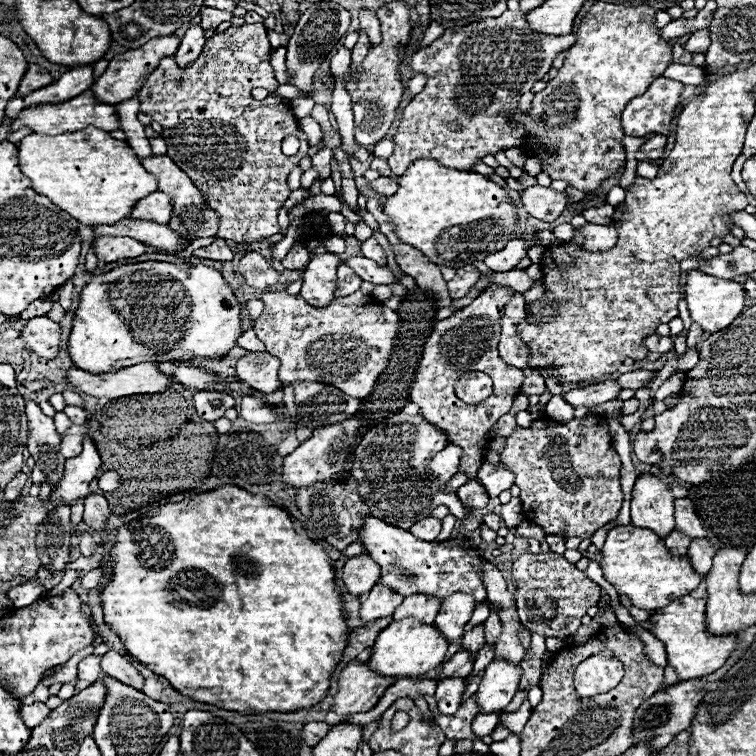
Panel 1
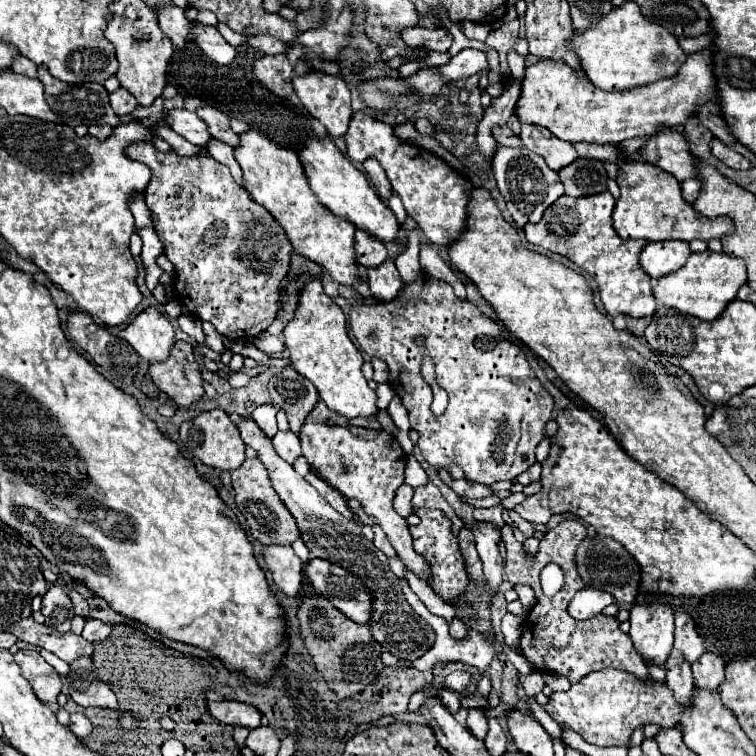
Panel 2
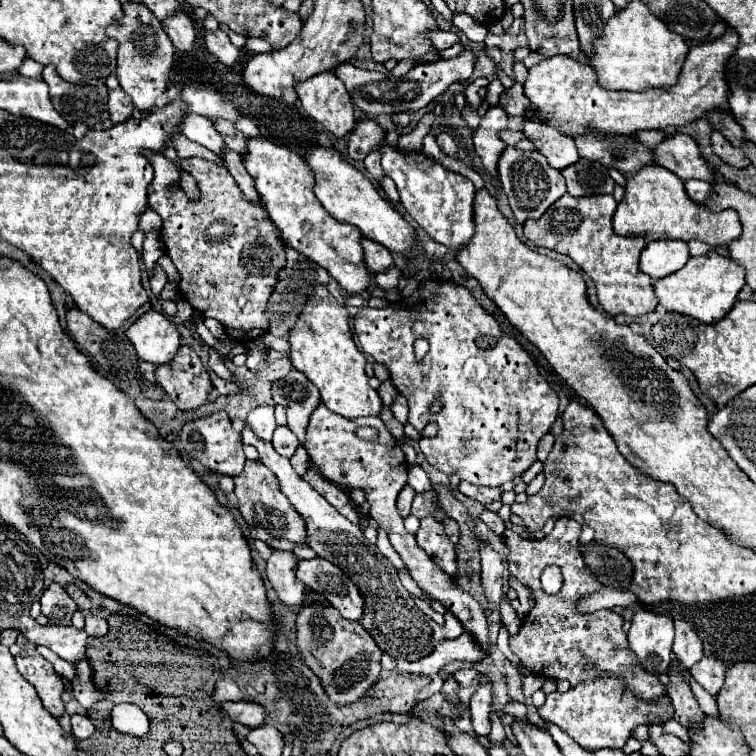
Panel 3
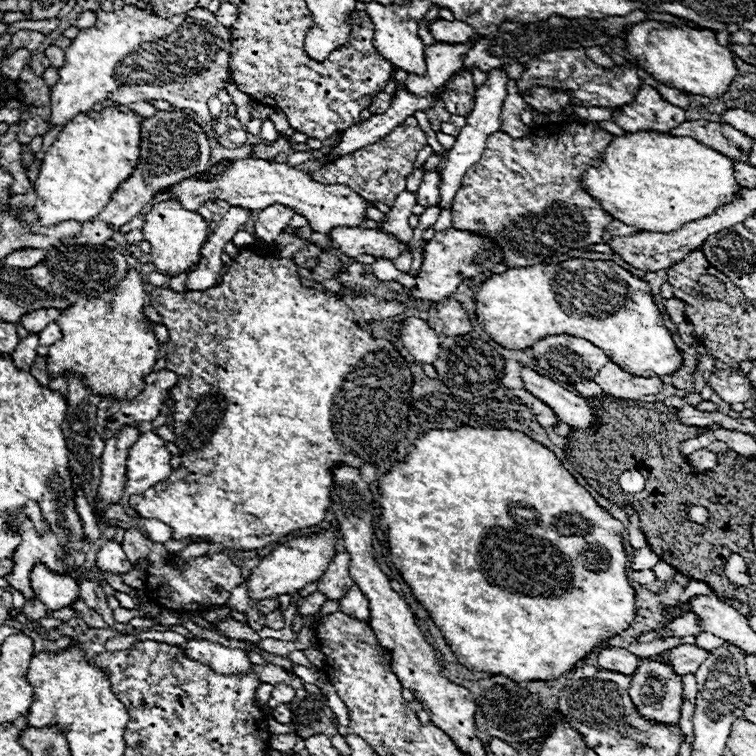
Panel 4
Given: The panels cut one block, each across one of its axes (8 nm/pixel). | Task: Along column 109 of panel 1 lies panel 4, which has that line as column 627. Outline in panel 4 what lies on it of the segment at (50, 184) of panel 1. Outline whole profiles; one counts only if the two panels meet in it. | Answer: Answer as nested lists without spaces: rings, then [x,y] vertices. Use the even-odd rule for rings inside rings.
[[[652,130],[614,136],[598,164],[584,172],[582,186],[612,218],[648,232],[672,232],[686,222],[710,216],[740,190],[730,158],[694,138]]]

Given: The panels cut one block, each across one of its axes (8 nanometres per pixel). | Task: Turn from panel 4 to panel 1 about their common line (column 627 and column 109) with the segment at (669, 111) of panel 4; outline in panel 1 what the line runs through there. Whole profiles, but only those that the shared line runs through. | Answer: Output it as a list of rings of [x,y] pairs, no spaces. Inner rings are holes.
[[[86,90],[80,96],[76,96],[72,100],[66,100],[66,102],[60,102],[60,104],[36,104],[36,106],[28,106],[28,108],[24,108],[18,114],[16,120],[10,122],[10,128],[12,130],[30,128],[36,134],[62,134],[62,132],[84,130],[90,124],[96,126],[96,128],[100,128],[100,130],[106,130],[106,132],[112,132],[112,130],[118,130],[120,128],[114,106],[96,102],[94,96],[92,96],[92,92]]]

